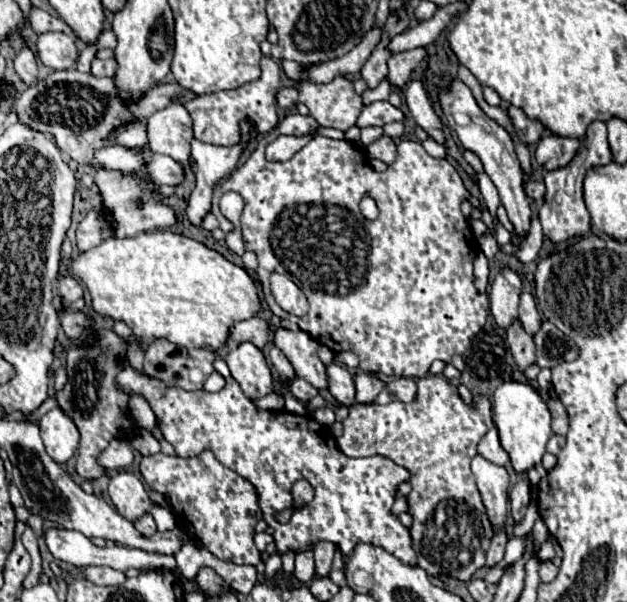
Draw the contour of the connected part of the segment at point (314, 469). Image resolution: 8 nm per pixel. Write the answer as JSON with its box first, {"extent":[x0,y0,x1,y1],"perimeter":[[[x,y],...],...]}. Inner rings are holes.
{"extent":[115,359,417,565],"perimeter":[[[119,359],[119,363],[121,363],[121,371],[115,377],[117,387],[127,395],[135,393],[135,395],[145,397],[145,401],[151,405],[153,413],[159,419],[159,429],[163,437],[175,447],[175,453],[179,457],[195,457],[203,449],[209,449],[225,467],[233,469],[237,475],[241,475],[255,487],[259,495],[259,507],[263,511],[263,519],[275,531],[273,539],[275,539],[275,547],[279,555],[283,555],[285,551],[295,551],[295,553],[309,551],[319,541],[331,541],[339,547],[341,555],[347,557],[353,553],[355,545],[371,543],[371,545],[383,547],[387,553],[395,555],[405,565],[417,565],[417,555],[413,551],[409,529],[401,525],[397,515],[391,513],[399,485],[409,481],[409,471],[405,467],[397,465],[395,461],[383,455],[359,457],[359,459],[347,457],[345,453],[339,451],[329,427],[317,423],[311,415],[293,415],[289,411],[257,409],[255,403],[241,391],[239,383],[233,377],[227,379],[227,385],[217,393],[209,393],[205,389],[185,391],[175,385],[169,387],[161,379],[149,377],[147,373],[135,371],[123,359]],[[299,479],[307,479],[313,485],[315,497],[311,503],[293,509],[293,515],[287,523],[277,523],[273,515],[277,511],[293,507],[291,487]]]}

